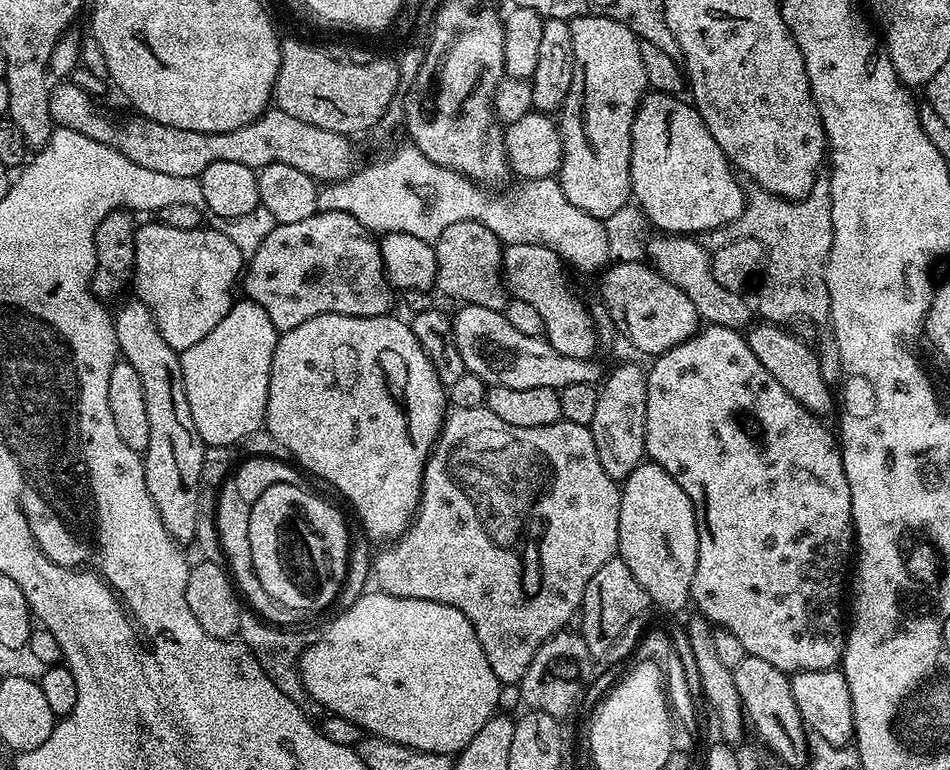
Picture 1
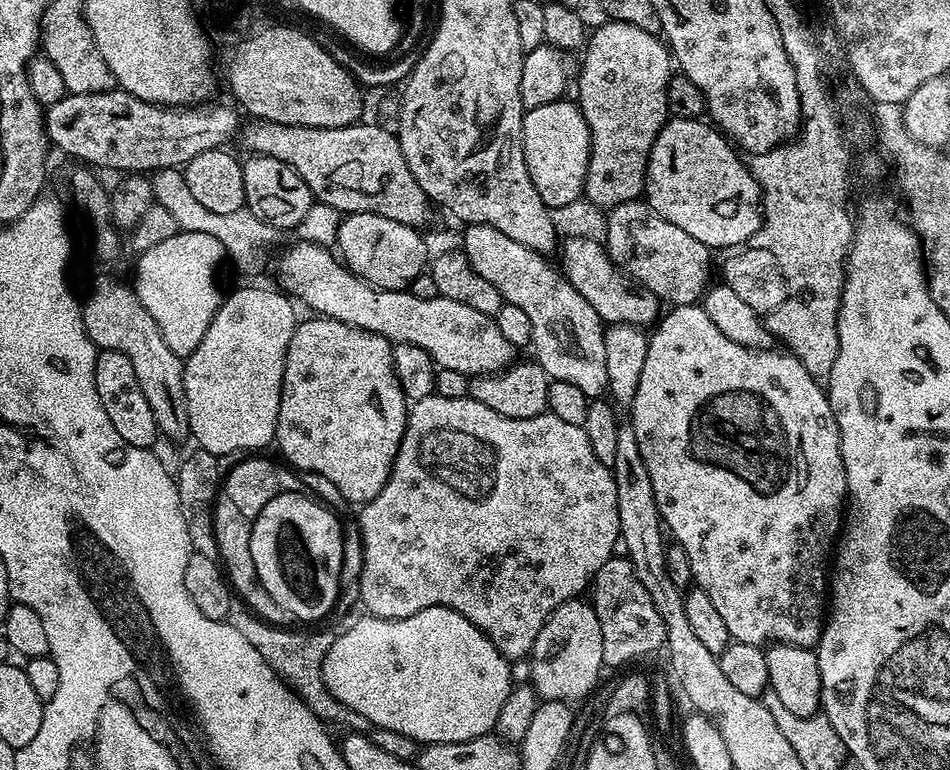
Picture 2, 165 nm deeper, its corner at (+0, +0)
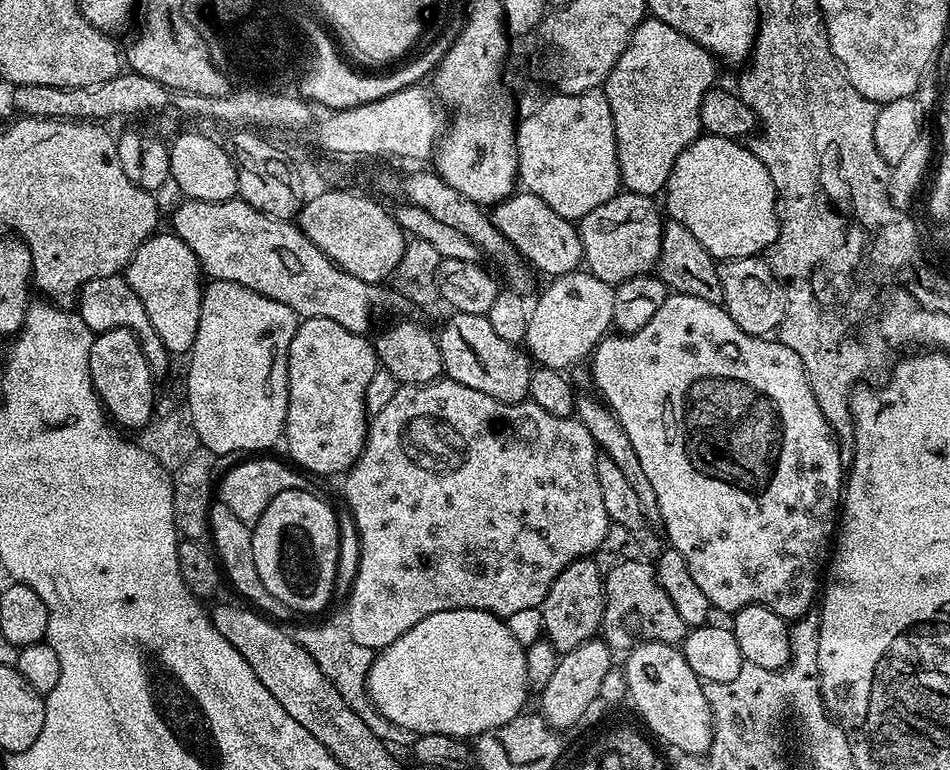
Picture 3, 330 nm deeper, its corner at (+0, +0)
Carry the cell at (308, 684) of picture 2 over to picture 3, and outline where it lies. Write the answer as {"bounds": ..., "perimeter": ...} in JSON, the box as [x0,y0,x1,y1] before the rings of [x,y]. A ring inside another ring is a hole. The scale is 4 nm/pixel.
{"bounds":[294,624,417,750],"perimeter":[[[328,624],[325,628],[295,629],[294,635],[296,641],[310,654],[310,658],[314,658],[314,662],[318,662],[322,674],[326,674],[326,678],[330,678],[330,682],[336,687],[338,694],[342,694],[346,706],[350,706],[350,710],[354,710],[354,714],[358,714],[358,718],[362,718],[362,722],[366,722],[366,726],[370,726],[372,733],[383,744],[399,750],[399,748],[407,749],[415,742],[417,733],[406,730],[406,726],[398,726],[387,720],[374,706],[374,702],[370,698],[368,671],[374,659],[373,649],[358,646],[358,642],[354,642],[347,627],[340,625],[339,628],[336,624]]]}

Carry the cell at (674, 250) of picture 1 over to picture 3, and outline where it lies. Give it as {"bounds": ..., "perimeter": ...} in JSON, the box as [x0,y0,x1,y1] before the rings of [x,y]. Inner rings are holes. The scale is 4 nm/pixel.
{"bounds":[578,190,664,286],"perimeter":[[[621,190],[610,202],[583,216],[578,227],[587,271],[613,286],[651,273],[660,257],[660,239],[664,233],[662,212],[658,204],[656,209],[656,204],[651,196]]]}

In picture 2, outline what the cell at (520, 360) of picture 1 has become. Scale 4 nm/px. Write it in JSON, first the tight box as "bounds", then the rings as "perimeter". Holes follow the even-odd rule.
{"bounds":[276,240,518,378],"perimeter":[[[300,240],[295,243],[281,254],[280,261],[276,264],[276,276],[280,279],[278,288],[285,294],[291,294],[297,301],[300,299],[306,307],[313,308],[316,311],[313,313],[317,317],[337,320],[343,324],[373,332],[397,344],[422,346],[422,350],[426,350],[426,354],[430,354],[437,369],[458,370],[469,378],[503,372],[517,359],[518,350],[513,344],[506,342],[506,337],[498,331],[493,317],[482,314],[471,306],[462,306],[462,302],[454,302],[445,296],[414,298],[411,290],[395,292],[385,288],[376,288],[349,270],[333,253],[332,257],[328,253],[331,251],[325,245],[314,244],[311,240]]]}

